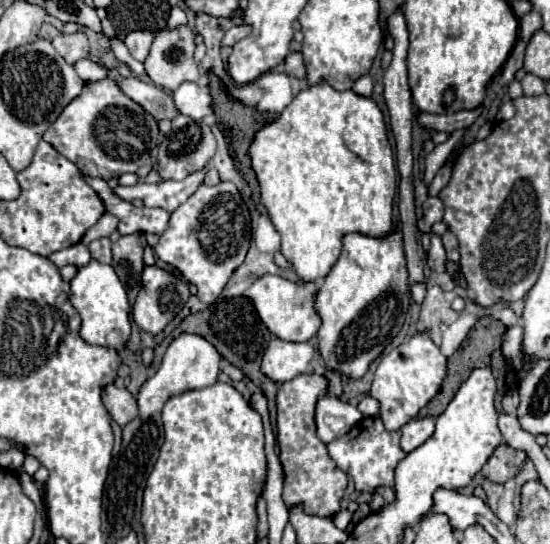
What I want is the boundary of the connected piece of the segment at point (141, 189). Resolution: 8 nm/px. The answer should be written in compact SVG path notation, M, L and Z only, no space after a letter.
M206 164L202 170L186 176L184 180L164 180L160 184L146 184L146 182L138 182L136 186L118 186L112 192L126 200L142 200L144 206L158 206L164 208L168 212L174 212L182 202L188 200L190 194L194 194L194 190L198 190L198 186L204 182L204 176L208 172L210 164Z

